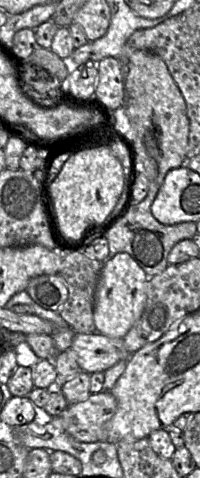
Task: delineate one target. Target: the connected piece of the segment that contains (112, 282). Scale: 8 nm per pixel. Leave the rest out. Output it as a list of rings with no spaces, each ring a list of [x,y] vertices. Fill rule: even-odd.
[[[120,252],[103,262],[95,290],[93,320],[96,331],[110,338],[124,338],[140,319],[147,301],[148,276],[128,253]]]

